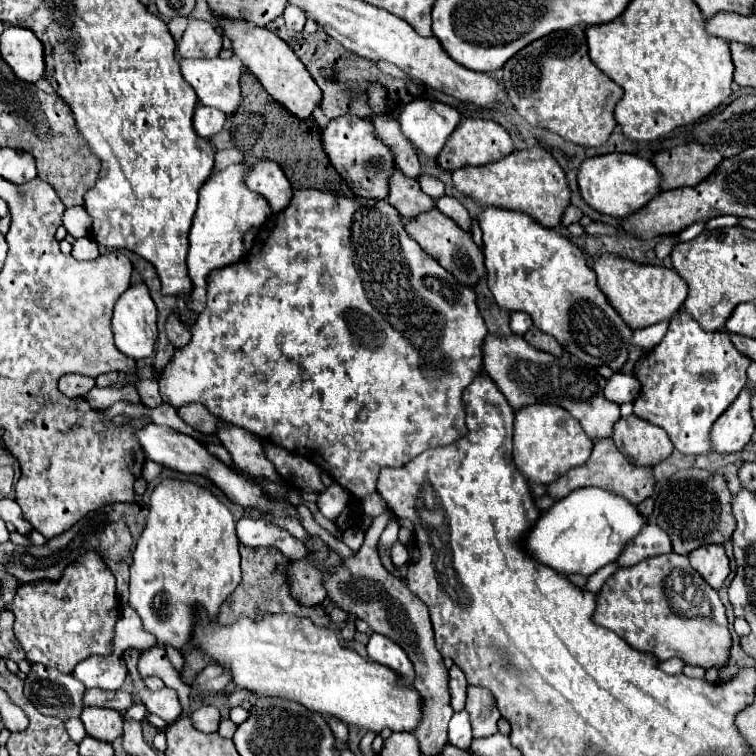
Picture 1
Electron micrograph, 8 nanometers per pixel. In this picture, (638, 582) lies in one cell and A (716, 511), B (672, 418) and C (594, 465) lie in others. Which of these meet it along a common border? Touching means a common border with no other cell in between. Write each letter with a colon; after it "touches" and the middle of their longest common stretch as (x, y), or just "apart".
A: touches (678, 553)
B: apart
C: apart

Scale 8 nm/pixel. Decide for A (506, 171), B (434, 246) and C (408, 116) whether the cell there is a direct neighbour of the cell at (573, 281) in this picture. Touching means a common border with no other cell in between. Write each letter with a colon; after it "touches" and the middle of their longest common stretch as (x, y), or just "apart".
A: touches (522, 213)
B: touches (483, 261)
C: apart

